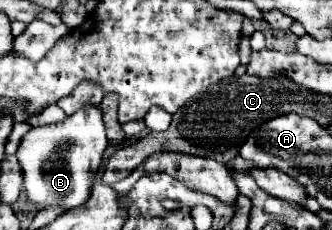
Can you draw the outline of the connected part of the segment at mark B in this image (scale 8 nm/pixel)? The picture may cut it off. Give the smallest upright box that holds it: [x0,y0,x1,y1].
[17,103,107,209]

